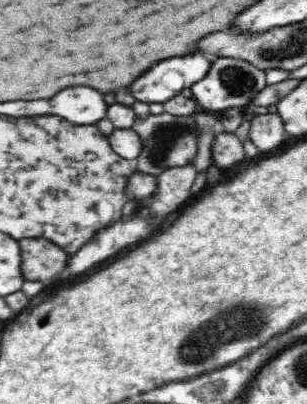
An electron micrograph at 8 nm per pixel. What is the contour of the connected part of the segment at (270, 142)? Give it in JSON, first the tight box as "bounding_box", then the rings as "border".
{"bounding_box":[249,115,289,153],"border":[[[252,115],[249,118],[249,141],[259,153],[269,153],[281,147],[289,137],[283,131],[279,115]]]}

